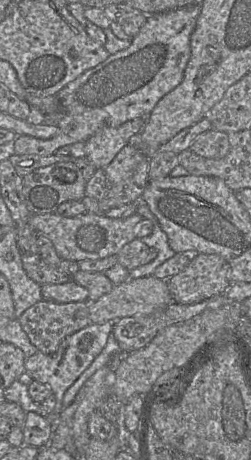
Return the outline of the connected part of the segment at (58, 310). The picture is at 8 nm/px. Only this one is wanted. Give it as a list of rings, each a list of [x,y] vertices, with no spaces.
[[[42,299],[18,320],[31,343],[40,352],[51,355],[66,337],[92,324],[89,303],[56,303]]]

